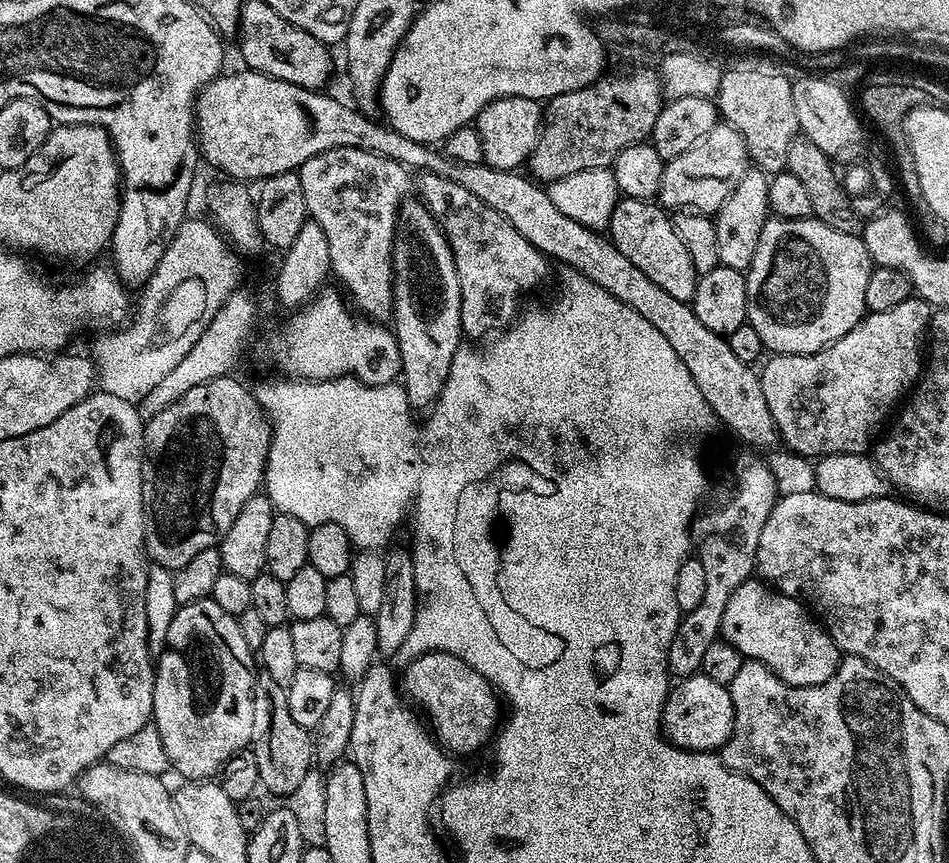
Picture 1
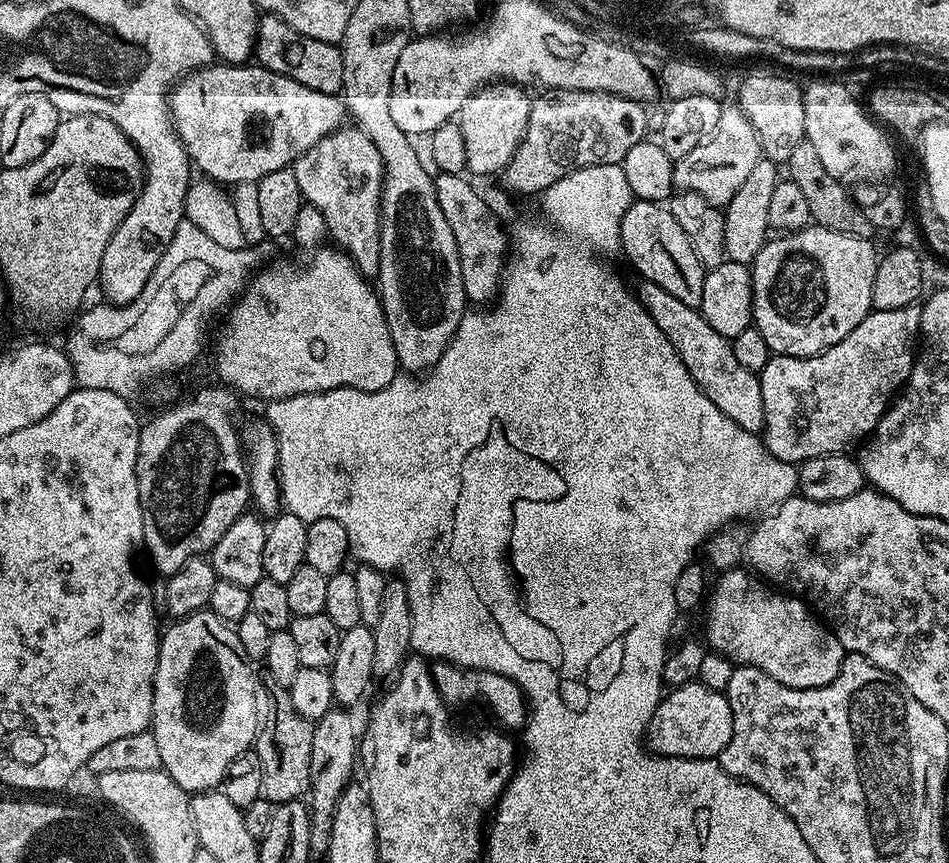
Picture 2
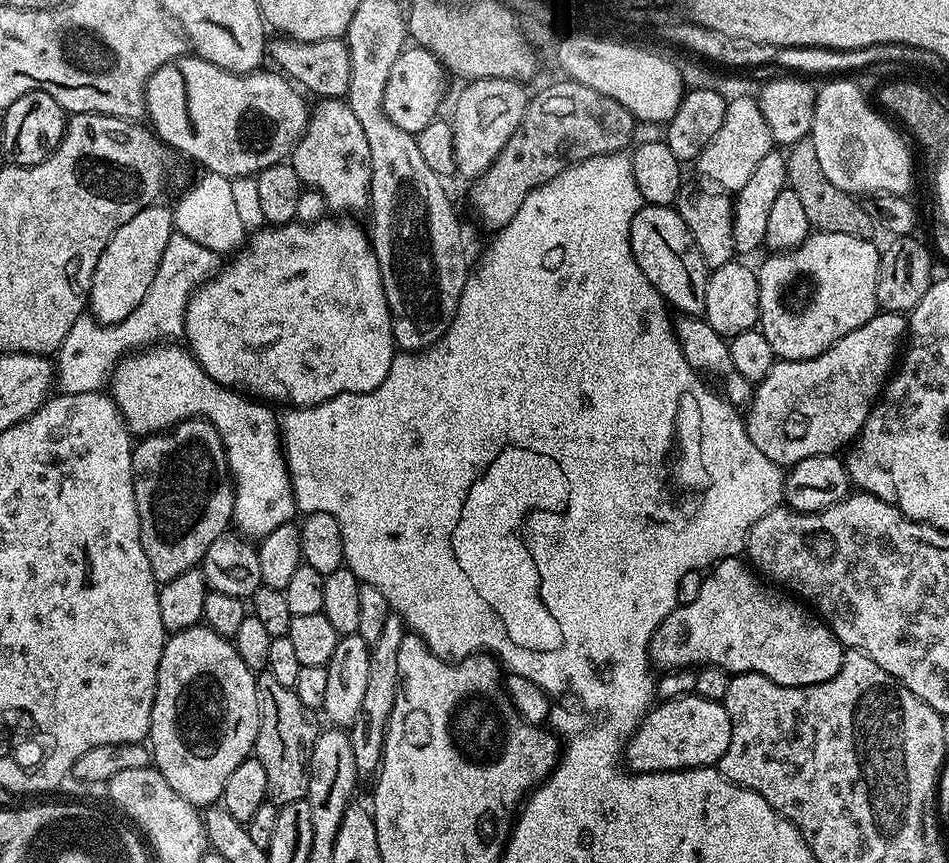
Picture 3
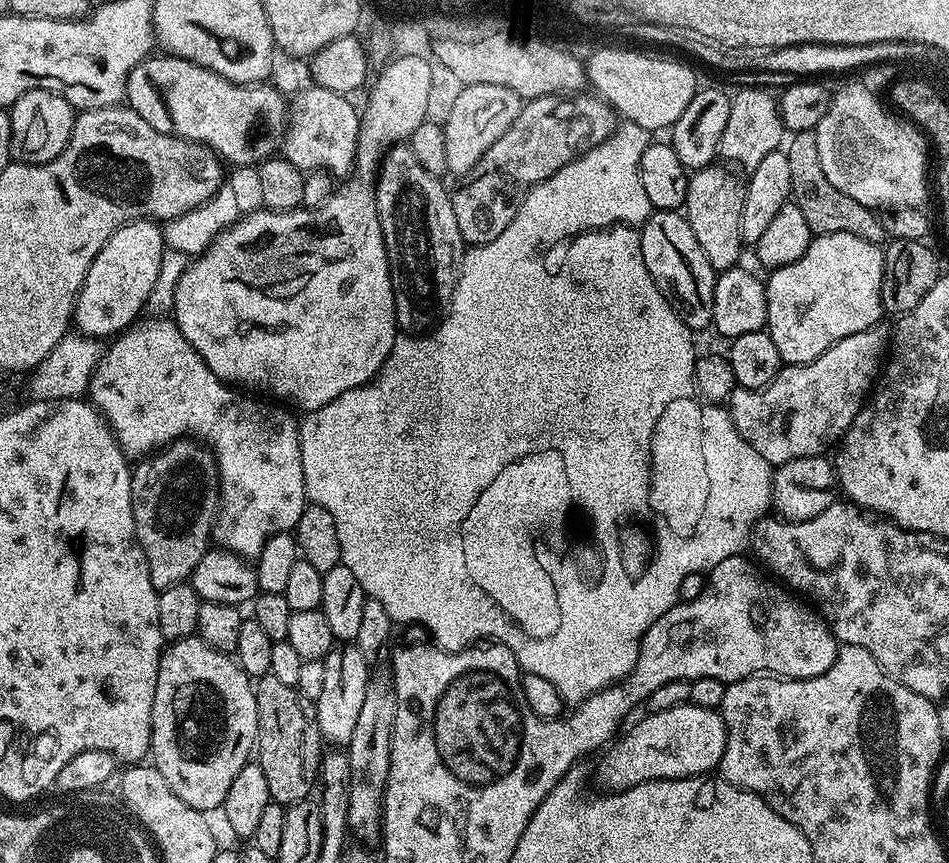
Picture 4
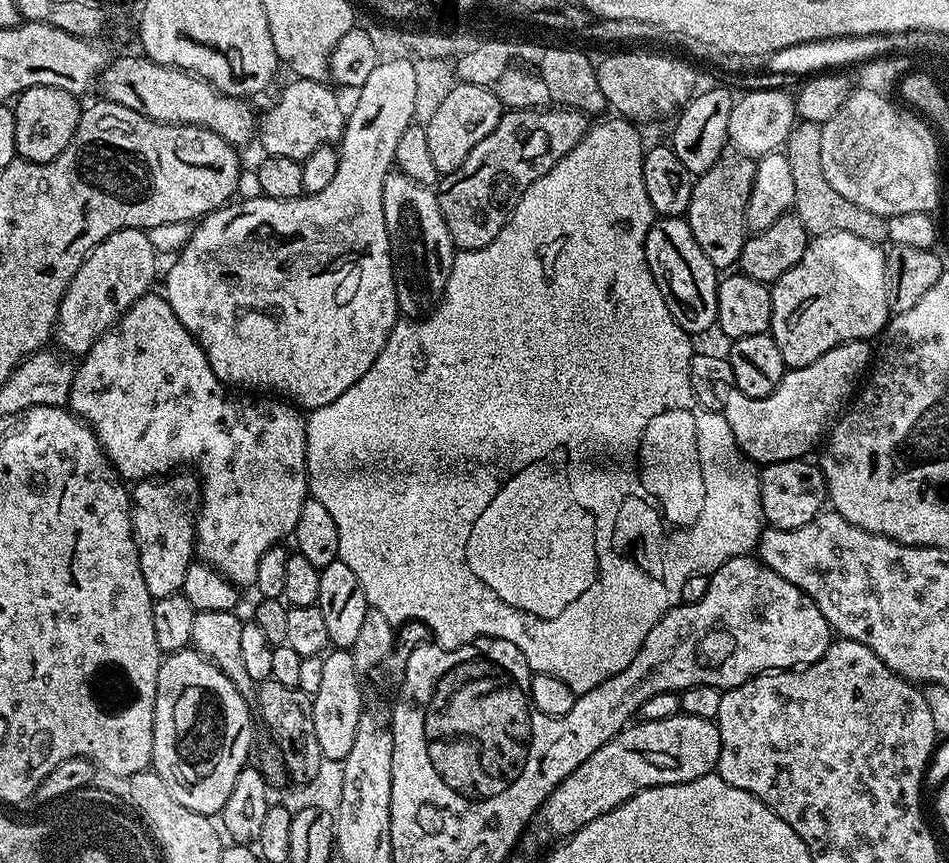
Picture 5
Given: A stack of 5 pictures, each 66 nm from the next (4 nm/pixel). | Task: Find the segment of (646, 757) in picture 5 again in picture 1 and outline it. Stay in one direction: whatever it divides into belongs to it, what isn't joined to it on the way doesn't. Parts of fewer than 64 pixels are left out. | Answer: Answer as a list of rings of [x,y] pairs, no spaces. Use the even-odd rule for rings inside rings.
[[[703,674],[686,676],[671,689],[660,719],[661,729],[671,744],[687,752],[716,752],[724,747],[734,730],[734,702],[727,684],[714,682]]]

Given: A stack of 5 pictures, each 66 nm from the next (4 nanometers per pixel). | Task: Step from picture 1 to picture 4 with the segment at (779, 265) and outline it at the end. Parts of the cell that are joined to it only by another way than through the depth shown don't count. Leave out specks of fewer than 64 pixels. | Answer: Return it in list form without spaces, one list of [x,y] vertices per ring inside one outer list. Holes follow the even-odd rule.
[[[826,234],[816,236],[810,242],[806,254],[794,262],[790,262],[781,268],[773,268],[766,276],[766,298],[768,299],[768,323],[766,331],[768,336],[778,346],[778,354],[785,365],[789,364],[809,364],[814,362],[830,346],[834,346],[842,338],[850,338],[850,334],[864,332],[867,328],[877,327],[881,323],[882,309],[880,307],[880,291],[882,290],[882,270],[884,269],[884,248],[878,244],[871,244],[862,238],[854,238],[854,234]]]

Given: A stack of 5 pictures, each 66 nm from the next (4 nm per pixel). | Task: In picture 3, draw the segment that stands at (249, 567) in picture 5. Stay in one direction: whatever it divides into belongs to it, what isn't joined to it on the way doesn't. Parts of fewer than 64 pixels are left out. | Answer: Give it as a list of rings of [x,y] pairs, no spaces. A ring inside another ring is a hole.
[[[164,342],[131,353],[116,364],[110,377],[110,395],[128,431],[143,438],[171,430],[181,420],[203,418],[218,430],[228,459],[236,497],[232,518],[239,535],[259,542],[270,530],[289,523],[297,515],[292,479],[284,458],[282,424],[267,403],[249,398],[210,378],[187,347]]]

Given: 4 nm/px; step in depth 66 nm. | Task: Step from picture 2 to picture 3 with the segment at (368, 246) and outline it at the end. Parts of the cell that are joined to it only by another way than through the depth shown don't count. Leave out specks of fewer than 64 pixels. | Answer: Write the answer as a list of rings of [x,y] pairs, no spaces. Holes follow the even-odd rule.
[[[321,99],[311,109],[308,125],[300,141],[292,149],[290,163],[301,185],[320,192],[329,209],[336,214],[354,214],[369,207],[372,198],[372,167],[370,146],[362,134],[362,122],[354,118],[354,110],[343,99]],[[336,211],[336,212],[335,212]]]

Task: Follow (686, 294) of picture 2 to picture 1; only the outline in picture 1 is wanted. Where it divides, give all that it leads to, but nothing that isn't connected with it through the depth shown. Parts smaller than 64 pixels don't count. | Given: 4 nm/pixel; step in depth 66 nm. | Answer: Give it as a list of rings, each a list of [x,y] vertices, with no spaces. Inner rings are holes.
[[[617,199],[614,214],[608,219],[606,229],[614,247],[622,250],[650,282],[662,286],[666,294],[679,300],[689,302],[694,298],[698,274],[694,270],[694,262],[690,258],[690,250],[682,246],[682,238],[676,232],[676,225],[669,213],[659,203],[650,200]]]

